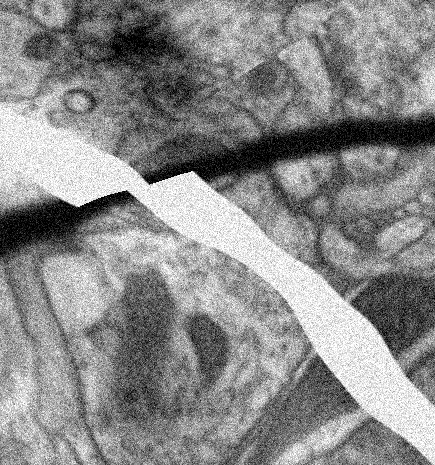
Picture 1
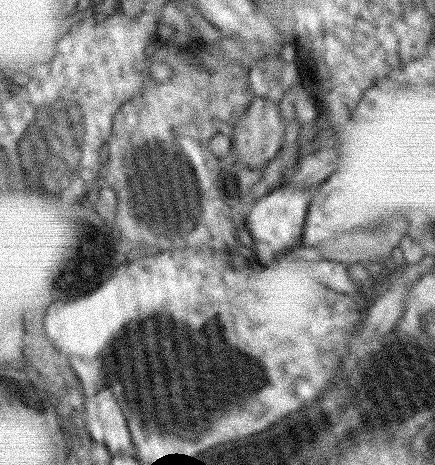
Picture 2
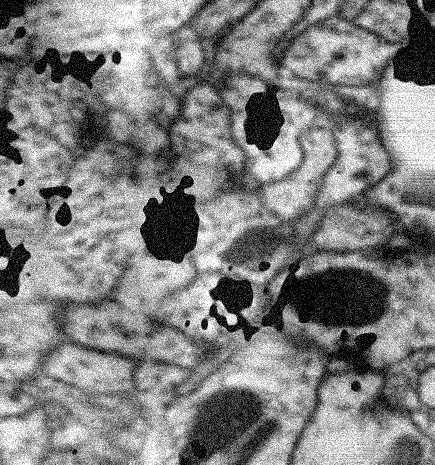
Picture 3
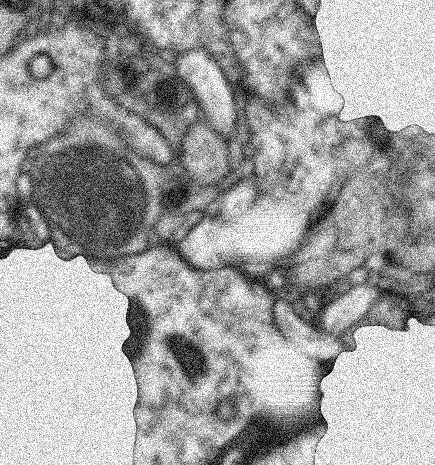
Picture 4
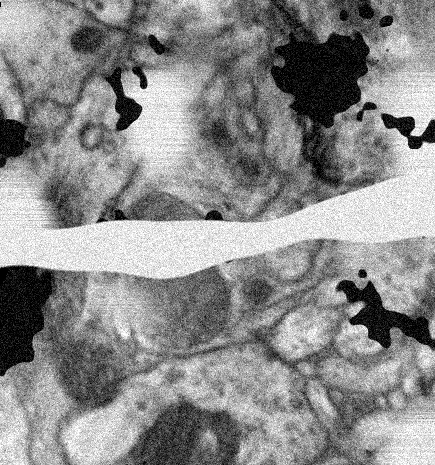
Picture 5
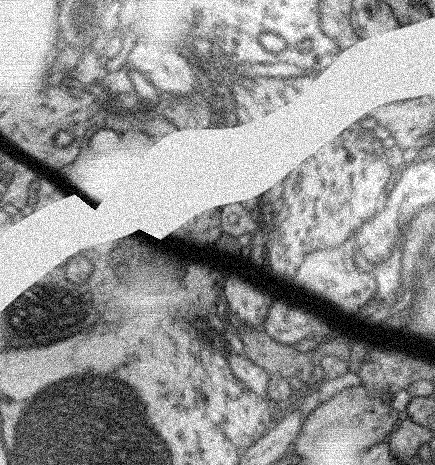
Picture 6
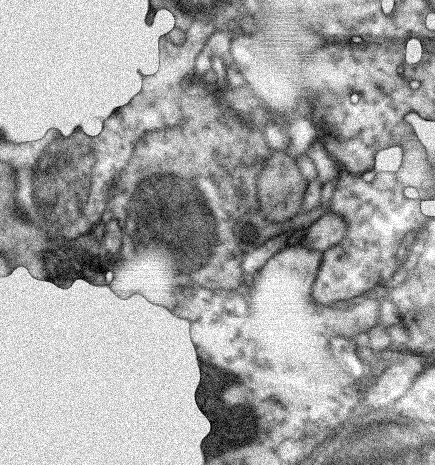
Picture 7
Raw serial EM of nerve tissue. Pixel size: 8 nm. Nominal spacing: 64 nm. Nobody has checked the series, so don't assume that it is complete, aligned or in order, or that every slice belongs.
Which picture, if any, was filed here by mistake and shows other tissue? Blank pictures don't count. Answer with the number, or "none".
3

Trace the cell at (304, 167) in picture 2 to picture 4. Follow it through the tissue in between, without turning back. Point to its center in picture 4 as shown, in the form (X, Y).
(233, 203)

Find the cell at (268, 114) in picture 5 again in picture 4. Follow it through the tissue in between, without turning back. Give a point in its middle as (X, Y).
(206, 82)

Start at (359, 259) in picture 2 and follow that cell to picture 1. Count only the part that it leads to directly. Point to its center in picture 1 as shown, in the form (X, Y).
(393, 193)

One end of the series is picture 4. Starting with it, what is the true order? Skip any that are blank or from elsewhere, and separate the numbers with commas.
4, 1, 5, 7, 2, 6

